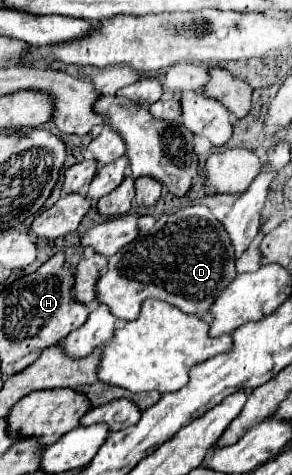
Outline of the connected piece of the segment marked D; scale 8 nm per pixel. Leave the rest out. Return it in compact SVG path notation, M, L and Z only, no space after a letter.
M190 205L172 215L164 215L154 223L150 233L140 235L138 239L122 247L116 255L108 257L106 273L100 271L96 283L96 301L106 305L110 313L122 321L136 319L136 315L140 313L140 303L148 297L172 303L184 313L208 311L216 295L224 287L228 287L228 283L236 277L236 267L234 267L236 259L232 255L230 245L232 243L228 243L228 233L220 225L220 221L212 215L212 211L204 205Z

